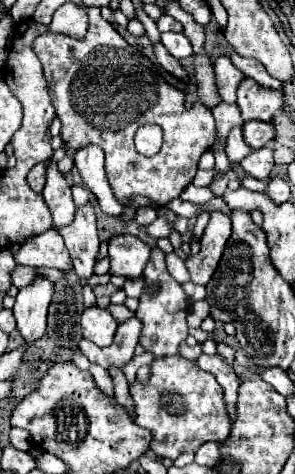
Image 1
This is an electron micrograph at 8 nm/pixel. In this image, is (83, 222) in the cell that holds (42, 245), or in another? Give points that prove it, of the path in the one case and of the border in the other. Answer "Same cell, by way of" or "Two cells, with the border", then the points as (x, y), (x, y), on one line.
Two cells, with the border (58, 229), (59, 234), (61, 234), (62, 239), (64, 239), (65, 246), (69, 251), (72, 265)

